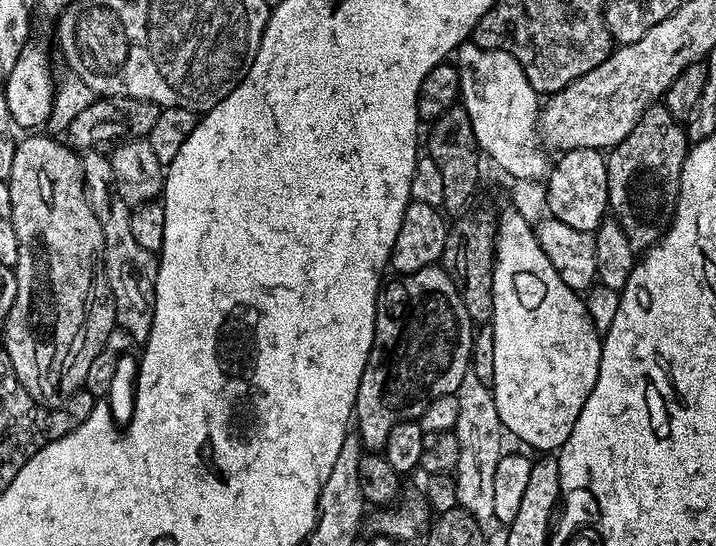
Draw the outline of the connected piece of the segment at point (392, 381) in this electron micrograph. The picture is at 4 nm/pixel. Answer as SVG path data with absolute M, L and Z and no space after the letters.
M433 266L417 272L397 275L396 280L385 279L380 295L376 297L376 325L374 342L358 382L354 409L354 428L360 443L368 452L380 452L386 446L390 430L407 420L419 421L420 416L442 394L456 394L462 378L469 375L472 363L472 338L474 325L458 298L458 290L443 267Z

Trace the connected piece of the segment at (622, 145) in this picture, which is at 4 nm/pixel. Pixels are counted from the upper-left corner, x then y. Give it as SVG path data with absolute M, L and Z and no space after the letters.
M663 103L645 110L642 118L607 153L608 206L611 215L622 226L634 250L647 250L657 244L676 214L680 179L690 143L685 125L676 120Z

